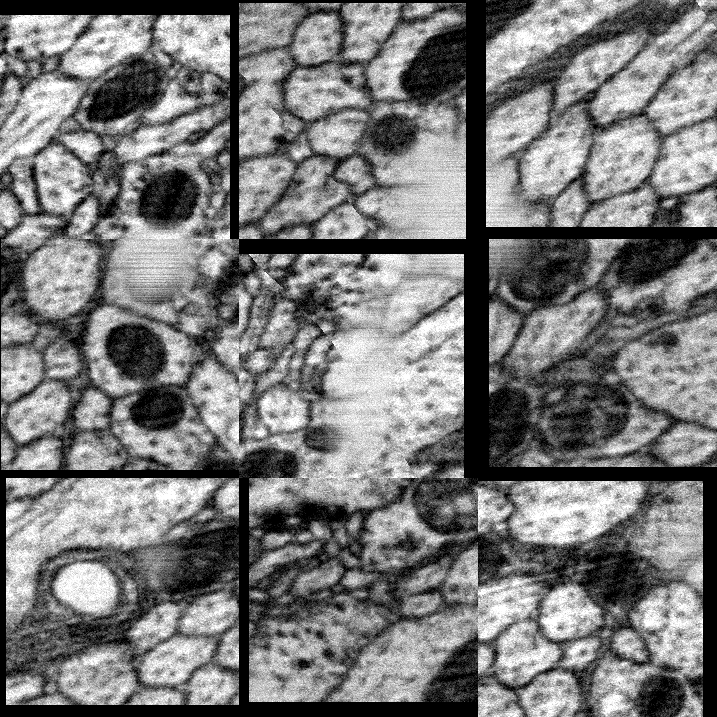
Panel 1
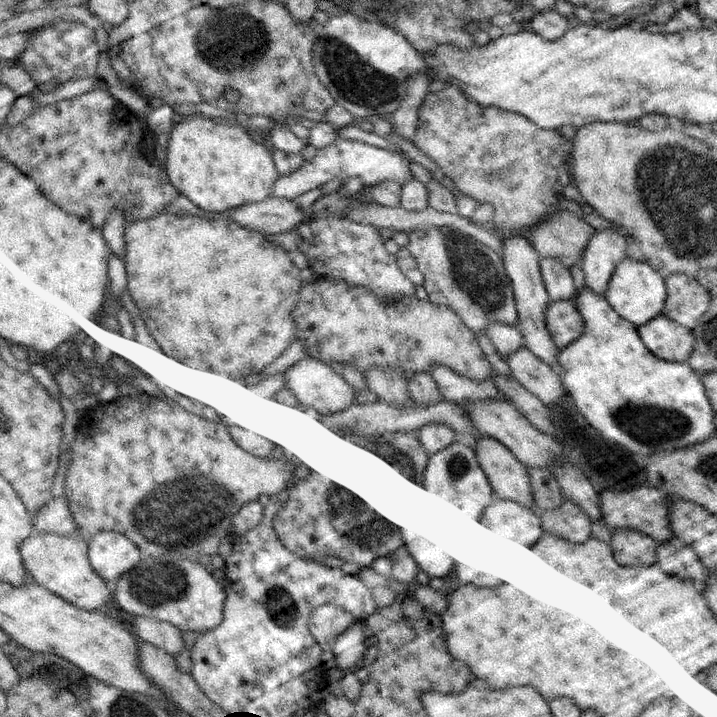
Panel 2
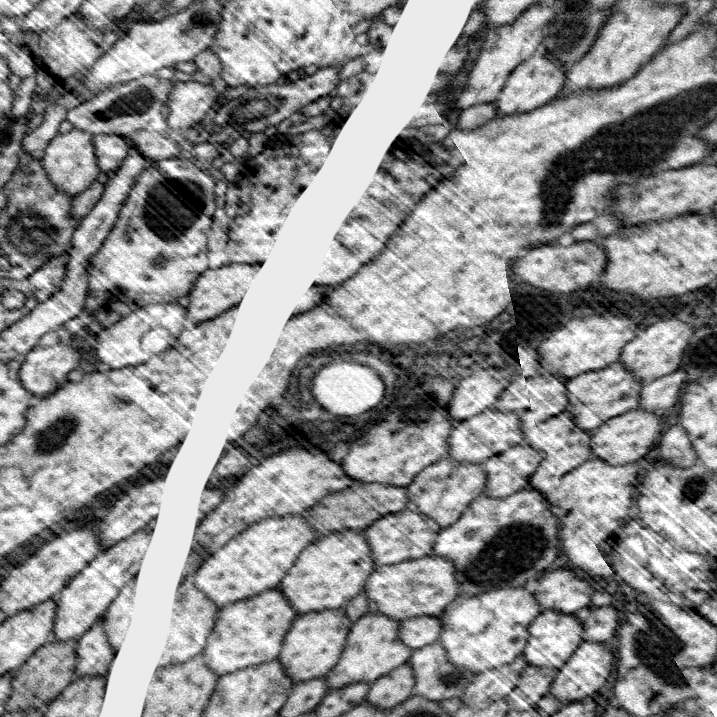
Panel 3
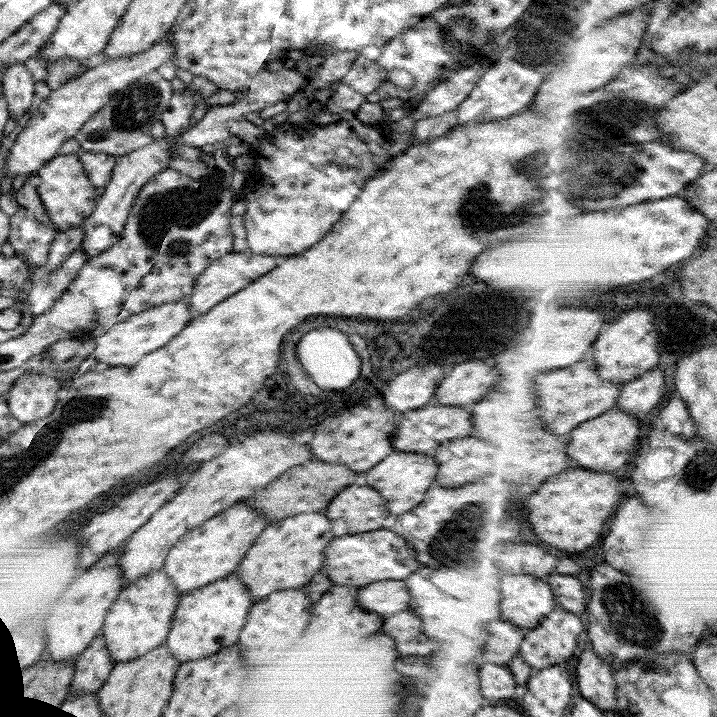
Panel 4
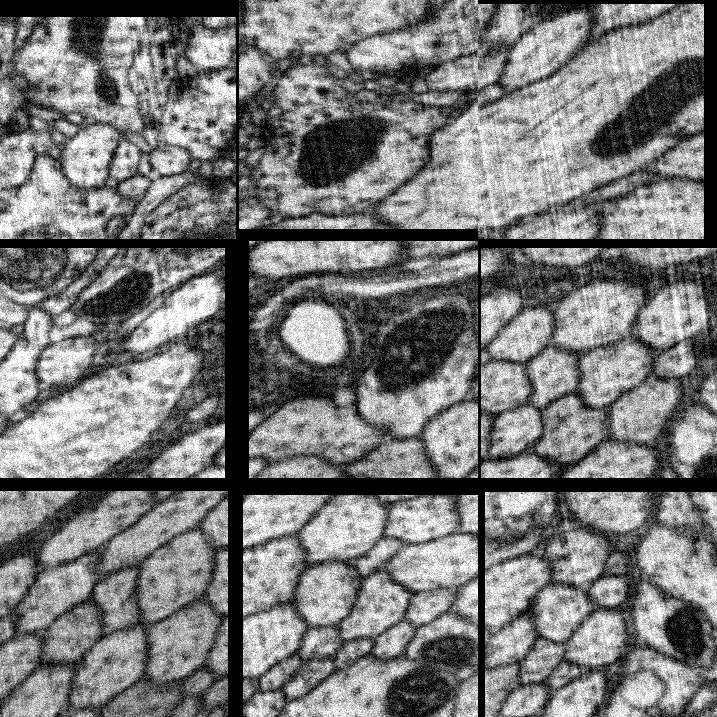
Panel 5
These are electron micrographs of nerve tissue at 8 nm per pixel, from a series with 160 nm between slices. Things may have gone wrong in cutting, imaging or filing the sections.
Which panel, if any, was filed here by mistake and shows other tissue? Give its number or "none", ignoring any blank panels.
2

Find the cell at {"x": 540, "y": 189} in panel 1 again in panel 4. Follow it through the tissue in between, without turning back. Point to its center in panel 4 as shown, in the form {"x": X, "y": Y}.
{"x": 77, "y": 617}

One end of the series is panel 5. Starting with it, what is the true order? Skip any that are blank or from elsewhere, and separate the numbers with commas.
5, 3, 4, 1

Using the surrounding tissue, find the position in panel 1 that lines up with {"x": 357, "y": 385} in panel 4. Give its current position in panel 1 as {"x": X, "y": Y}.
{"x": 115, "y": 607}

